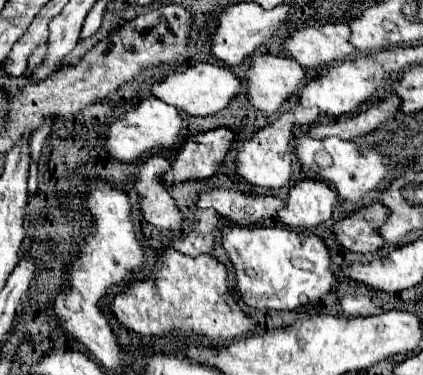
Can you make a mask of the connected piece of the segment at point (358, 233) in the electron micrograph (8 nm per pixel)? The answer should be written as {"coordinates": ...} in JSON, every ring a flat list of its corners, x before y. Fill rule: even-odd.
{"coordinates":[[371,204,337,220,331,226,331,232,341,248,357,254,373,254,383,246,383,238,377,234,377,228,385,222,387,214,389,210,385,206]]}

